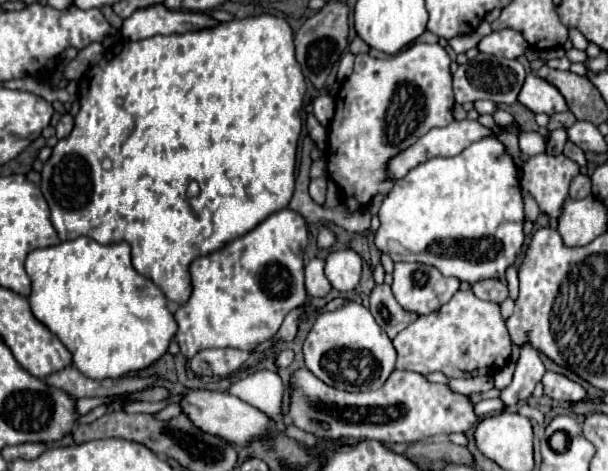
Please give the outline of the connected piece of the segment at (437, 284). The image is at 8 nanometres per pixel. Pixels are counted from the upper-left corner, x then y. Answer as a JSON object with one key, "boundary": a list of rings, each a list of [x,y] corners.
{"boundary":[[[396,262],[392,292],[402,308],[428,314],[446,304],[458,290],[460,280],[442,276],[436,268],[418,262]]]}

